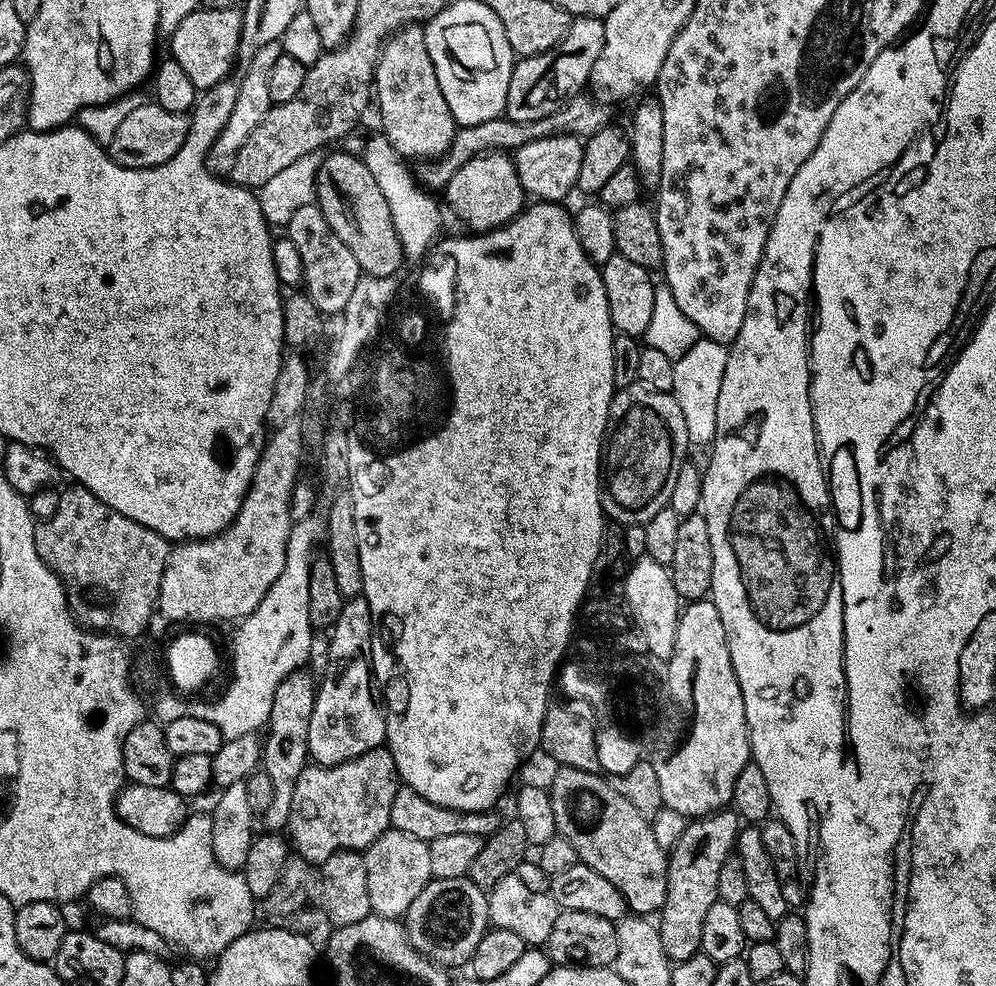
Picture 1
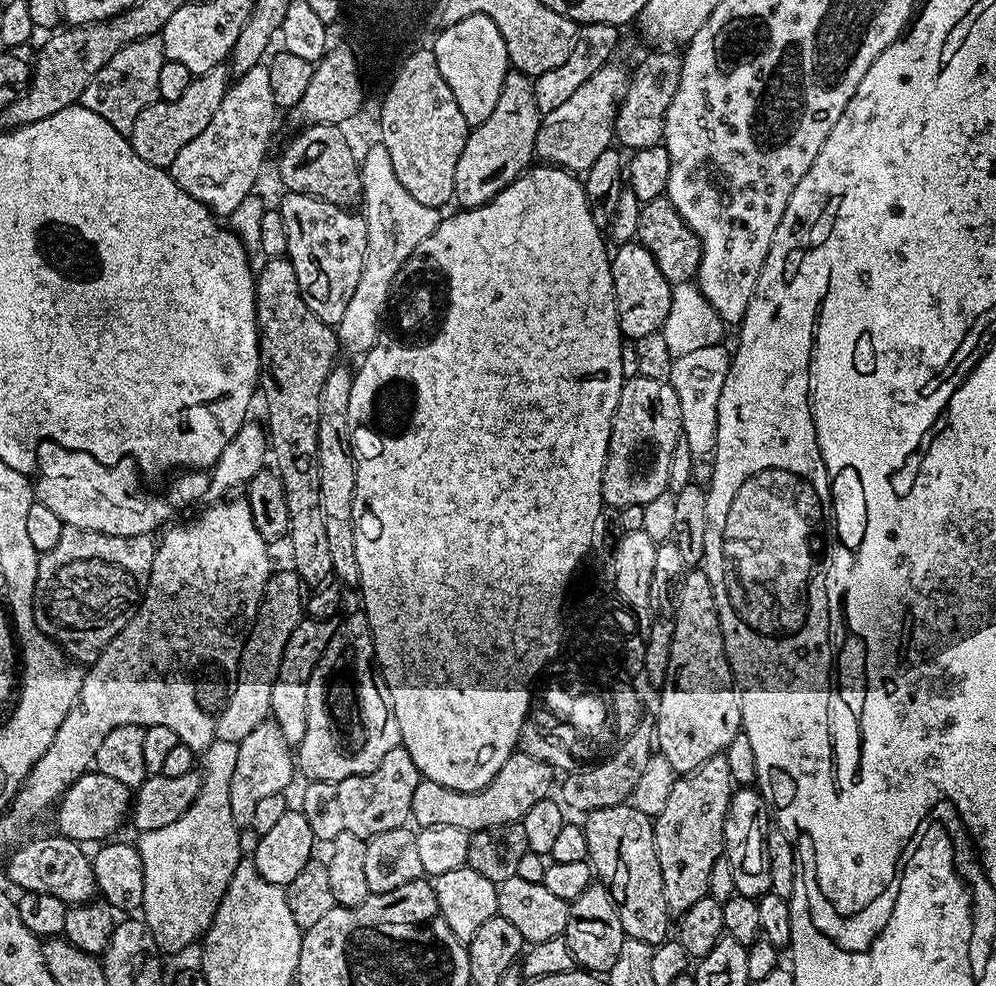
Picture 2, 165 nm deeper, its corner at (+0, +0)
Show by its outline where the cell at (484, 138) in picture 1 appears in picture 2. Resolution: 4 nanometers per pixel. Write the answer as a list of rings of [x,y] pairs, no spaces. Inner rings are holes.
[[[652,50],[652,53],[628,77],[628,88],[616,109],[616,130],[614,140],[617,145],[625,144],[628,150],[652,148],[664,139],[666,110],[674,102],[674,90],[678,90],[681,57],[672,50]]]

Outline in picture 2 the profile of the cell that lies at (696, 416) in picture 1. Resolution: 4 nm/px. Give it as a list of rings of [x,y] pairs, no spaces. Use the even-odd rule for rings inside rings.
[[[723,343],[714,346],[705,346],[703,350],[694,350],[691,354],[682,354],[675,357],[672,362],[670,383],[672,388],[680,395],[680,409],[684,419],[683,435],[686,437],[690,450],[694,454],[708,454],[716,447],[716,423],[718,422],[718,398],[722,390],[722,382],[726,382],[728,373],[729,349],[724,349]]]

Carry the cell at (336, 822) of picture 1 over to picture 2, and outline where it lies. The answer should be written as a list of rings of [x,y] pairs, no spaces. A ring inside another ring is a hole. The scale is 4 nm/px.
[[[403,746],[390,750],[374,770],[361,776],[341,780],[314,780],[304,792],[302,811],[317,841],[331,842],[338,834],[358,834],[362,837],[377,836],[382,830],[394,830],[409,823],[412,811],[410,798],[414,786],[421,779],[414,758]]]

